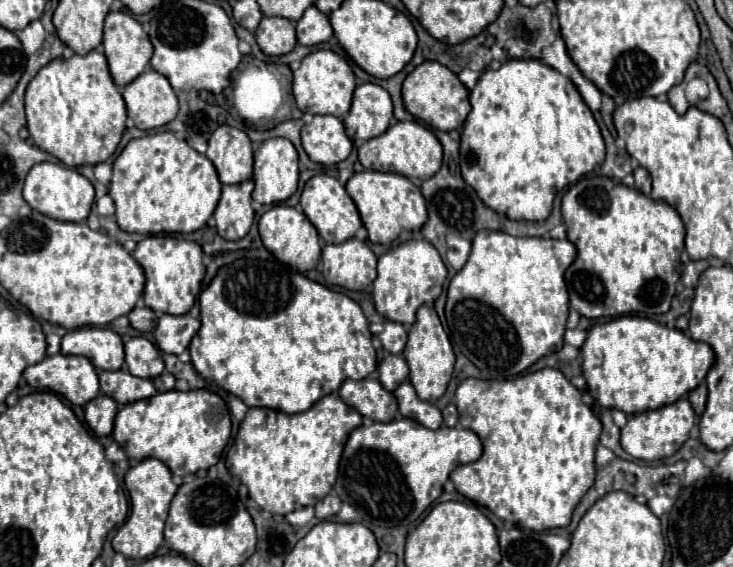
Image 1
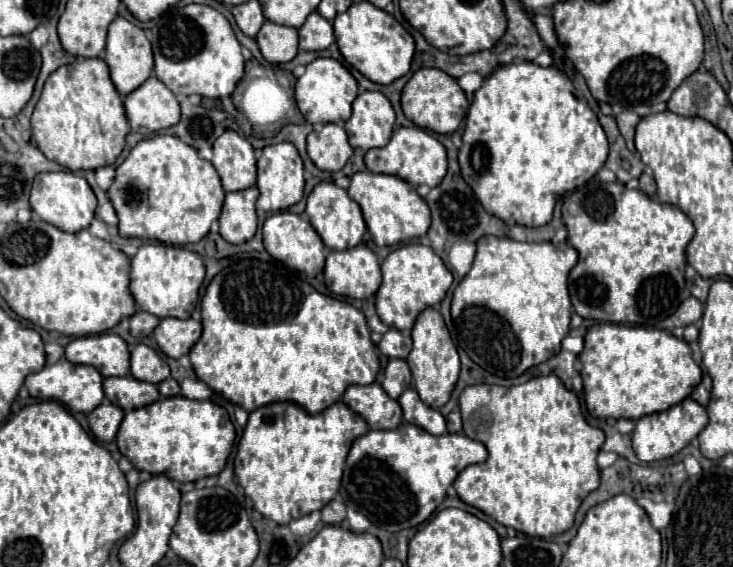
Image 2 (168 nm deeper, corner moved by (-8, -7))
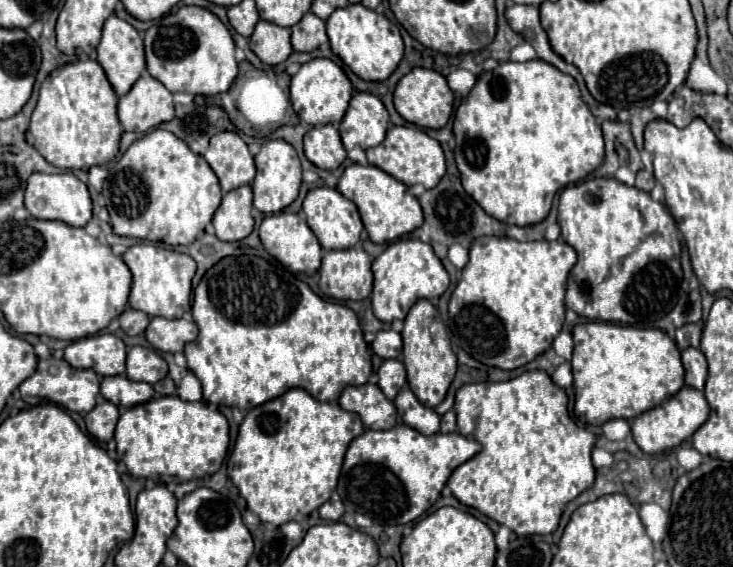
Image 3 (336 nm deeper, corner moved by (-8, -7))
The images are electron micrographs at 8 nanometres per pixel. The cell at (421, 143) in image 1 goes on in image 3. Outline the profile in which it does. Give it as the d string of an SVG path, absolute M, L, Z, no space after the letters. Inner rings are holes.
M390 127L386 133L386 139L380 145L370 147L366 151L366 155L372 165L380 167L382 171L396 177L398 181L402 181L408 187L416 185L416 183L422 183L426 189L436 187L438 181L442 179L442 175L446 173L446 163L444 163L444 153L442 153L440 143L436 139L428 137L422 129Z

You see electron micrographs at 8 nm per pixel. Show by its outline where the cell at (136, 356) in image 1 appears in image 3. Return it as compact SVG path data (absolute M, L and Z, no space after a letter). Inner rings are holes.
M136 345L128 351L126 375L130 381L144 381L154 385L168 375L168 365L154 349Z

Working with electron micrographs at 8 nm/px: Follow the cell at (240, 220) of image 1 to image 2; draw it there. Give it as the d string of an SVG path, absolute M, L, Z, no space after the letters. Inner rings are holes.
M258 187L226 193L226 201L218 223L220 223L220 235L228 243L240 245L254 237L258 229L258 217L254 207L256 199L258 199Z

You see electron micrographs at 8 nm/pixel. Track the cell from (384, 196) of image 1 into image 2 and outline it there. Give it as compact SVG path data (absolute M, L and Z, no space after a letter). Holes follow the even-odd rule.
M370 171L354 173L350 181L352 183L348 187L348 195L360 205L366 227L378 247L398 245L402 241L424 237L428 233L430 229L428 203L416 193L416 189L410 183L394 175L380 175Z

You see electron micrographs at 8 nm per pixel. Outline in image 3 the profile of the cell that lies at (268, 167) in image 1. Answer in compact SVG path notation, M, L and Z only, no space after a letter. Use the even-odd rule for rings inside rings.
M282 139L266 141L260 147L260 153L254 157L256 163L256 177L252 183L254 191L254 207L262 213L278 213L284 207L288 207L296 197L302 183L302 171L300 171L300 159L294 147Z

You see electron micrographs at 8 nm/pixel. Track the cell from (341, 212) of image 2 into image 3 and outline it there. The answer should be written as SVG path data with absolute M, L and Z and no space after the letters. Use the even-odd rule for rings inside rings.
M316 187L316 189L308 191L308 195L304 197L302 211L306 213L308 227L314 231L314 235L318 237L320 245L326 251L354 247L358 243L358 239L360 239L362 229L364 229L356 205L352 201L348 201L346 197L342 197L336 189L330 189L330 187Z

